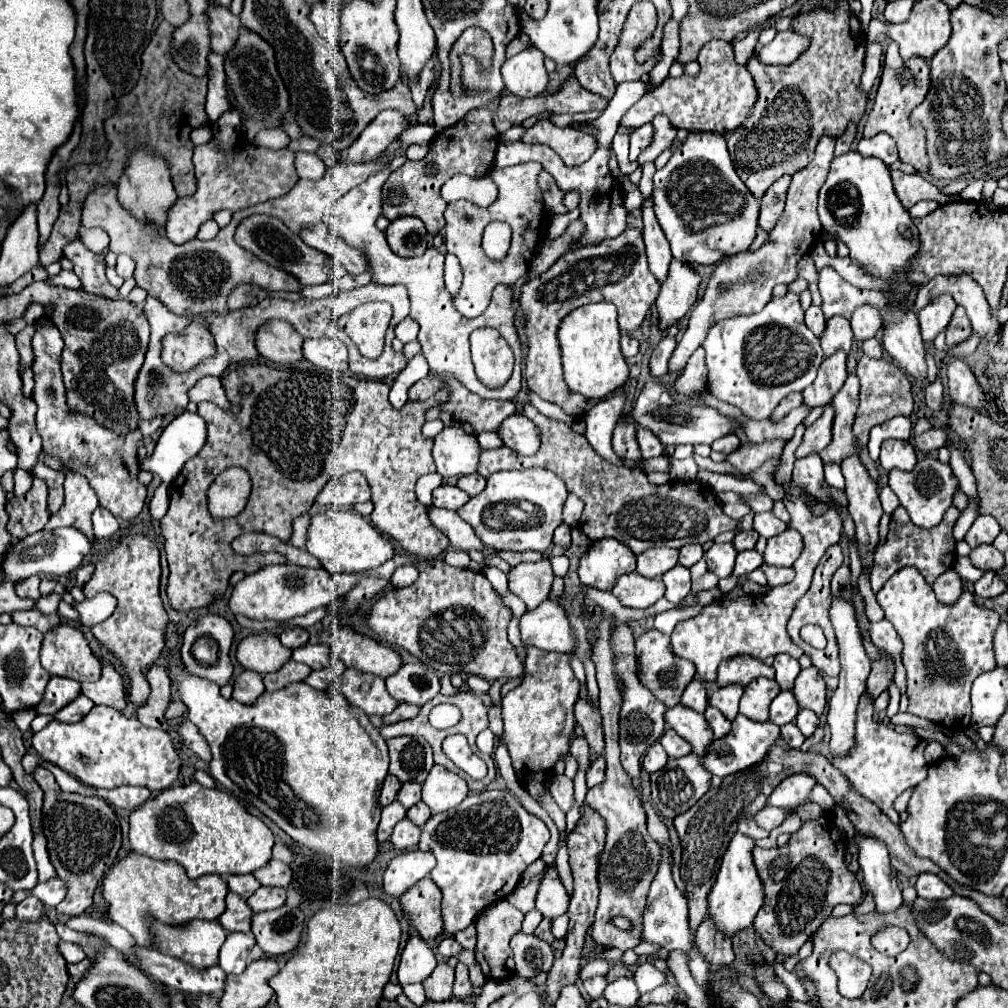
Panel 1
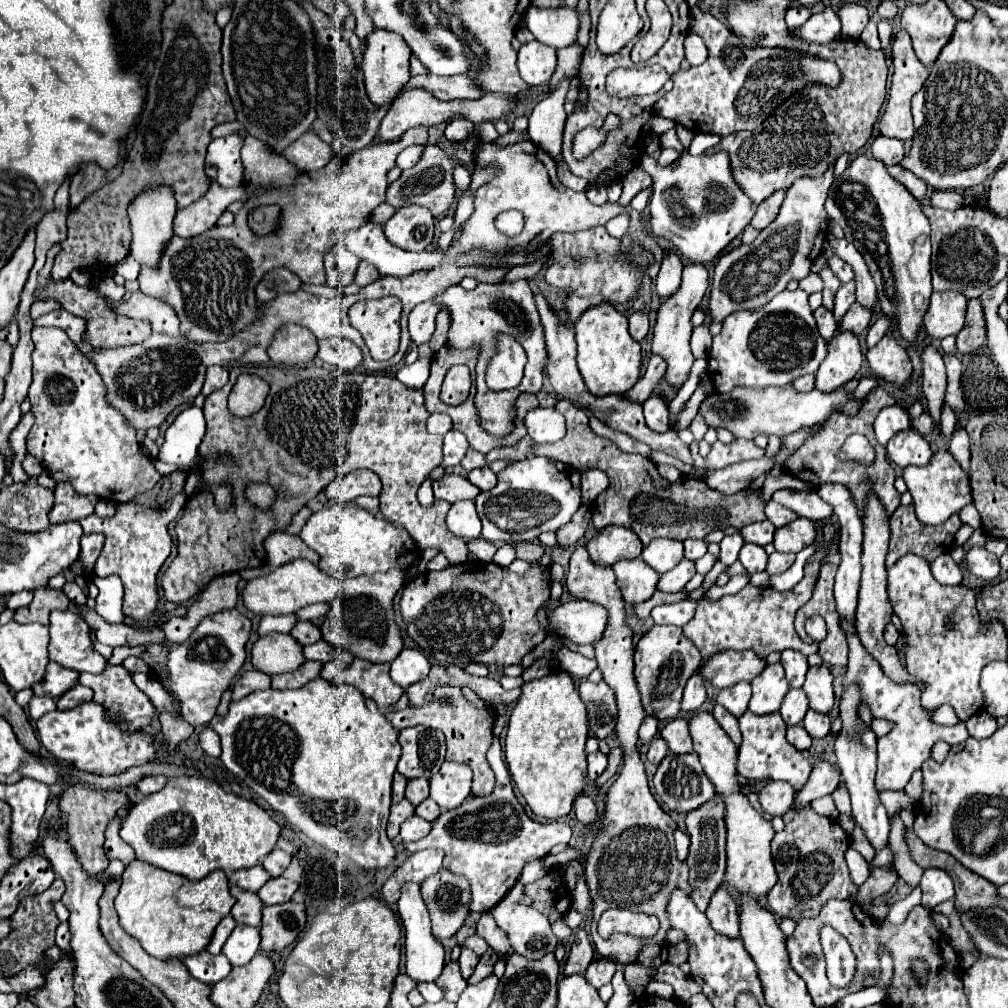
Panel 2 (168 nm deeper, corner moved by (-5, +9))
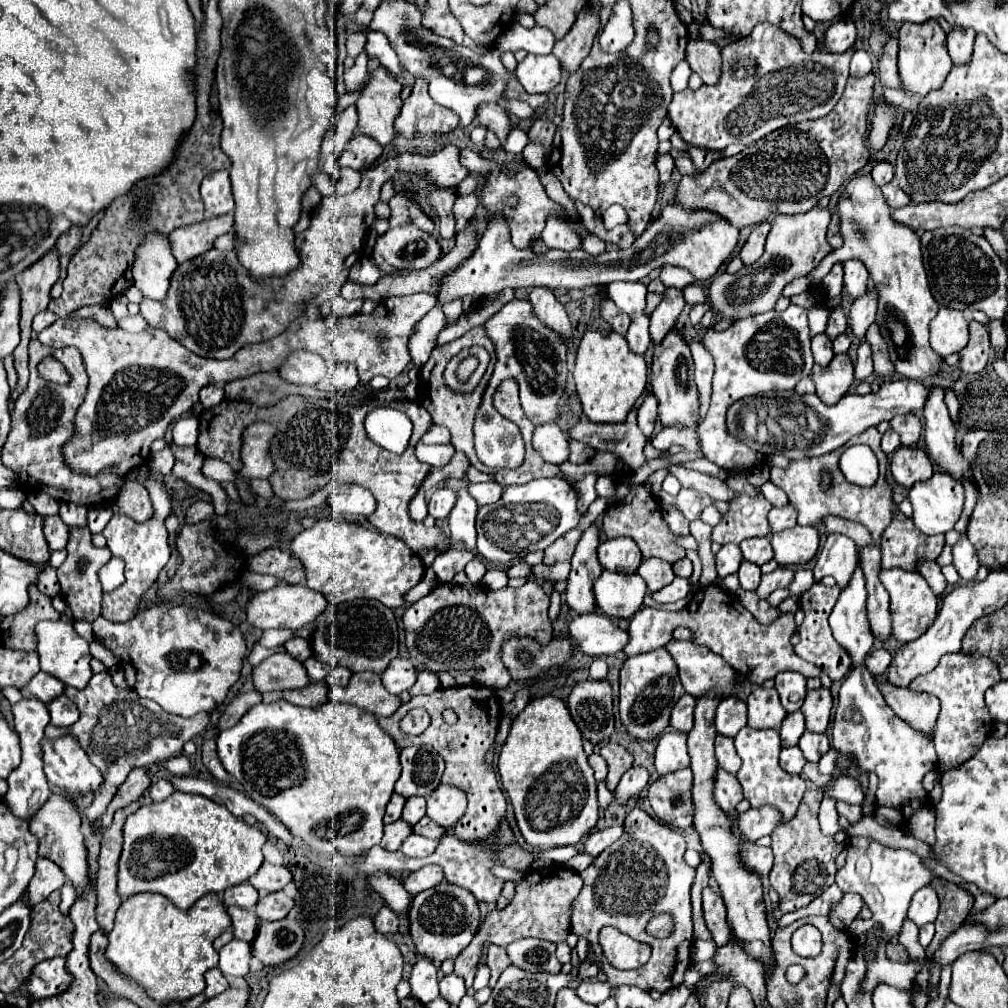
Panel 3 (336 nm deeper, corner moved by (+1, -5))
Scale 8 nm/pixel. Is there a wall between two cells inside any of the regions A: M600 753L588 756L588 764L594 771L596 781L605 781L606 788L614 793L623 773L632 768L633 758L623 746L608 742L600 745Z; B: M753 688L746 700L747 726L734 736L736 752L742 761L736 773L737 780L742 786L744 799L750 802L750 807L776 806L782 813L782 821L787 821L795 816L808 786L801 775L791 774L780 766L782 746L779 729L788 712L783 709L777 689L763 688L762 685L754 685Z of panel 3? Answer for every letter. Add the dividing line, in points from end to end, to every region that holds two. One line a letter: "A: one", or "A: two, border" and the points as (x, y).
A: two, border (600, 753), (607, 769), (604, 780)
B: two, border (747, 726), (763, 728), (778, 730)

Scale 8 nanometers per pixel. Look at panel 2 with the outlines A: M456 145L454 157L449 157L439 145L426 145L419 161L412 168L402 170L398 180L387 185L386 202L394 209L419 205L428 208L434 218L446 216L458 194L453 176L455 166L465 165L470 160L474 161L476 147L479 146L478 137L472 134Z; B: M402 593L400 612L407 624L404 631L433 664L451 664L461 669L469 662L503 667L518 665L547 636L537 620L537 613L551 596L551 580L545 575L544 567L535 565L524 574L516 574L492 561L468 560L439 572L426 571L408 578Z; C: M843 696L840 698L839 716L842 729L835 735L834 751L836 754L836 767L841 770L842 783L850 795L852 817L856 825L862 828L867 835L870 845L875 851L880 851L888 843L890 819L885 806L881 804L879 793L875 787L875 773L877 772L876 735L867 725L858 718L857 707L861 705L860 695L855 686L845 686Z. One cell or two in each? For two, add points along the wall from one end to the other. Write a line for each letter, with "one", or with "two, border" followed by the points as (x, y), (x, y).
A: one
B: one
C: one

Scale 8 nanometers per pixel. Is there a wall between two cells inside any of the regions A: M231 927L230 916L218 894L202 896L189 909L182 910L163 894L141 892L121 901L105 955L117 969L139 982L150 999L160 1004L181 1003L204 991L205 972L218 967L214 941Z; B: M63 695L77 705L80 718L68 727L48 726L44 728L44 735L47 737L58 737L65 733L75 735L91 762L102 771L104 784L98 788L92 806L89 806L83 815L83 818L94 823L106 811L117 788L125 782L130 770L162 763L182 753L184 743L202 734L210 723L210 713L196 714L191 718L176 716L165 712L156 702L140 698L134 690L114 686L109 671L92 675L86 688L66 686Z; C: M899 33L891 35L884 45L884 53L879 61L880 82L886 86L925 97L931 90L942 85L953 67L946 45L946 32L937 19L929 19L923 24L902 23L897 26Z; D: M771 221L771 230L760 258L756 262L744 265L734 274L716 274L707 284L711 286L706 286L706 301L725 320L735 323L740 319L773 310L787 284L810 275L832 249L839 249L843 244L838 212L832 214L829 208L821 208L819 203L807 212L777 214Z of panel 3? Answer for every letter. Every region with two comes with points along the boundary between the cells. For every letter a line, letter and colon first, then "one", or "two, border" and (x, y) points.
A: one
B: one
C: two, border (896, 35), (898, 74), (902, 86), (906, 90)
D: two, border (832, 214), (825, 233), (826, 241), (832, 248)

